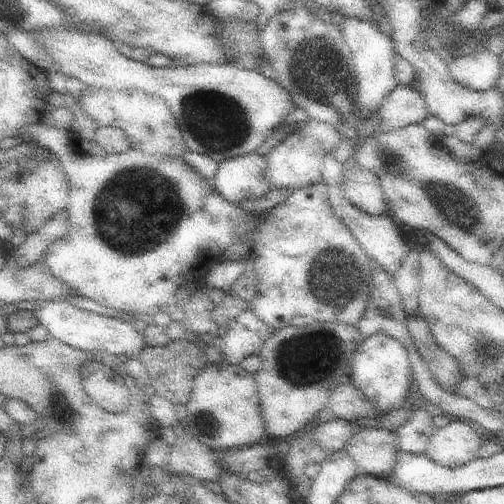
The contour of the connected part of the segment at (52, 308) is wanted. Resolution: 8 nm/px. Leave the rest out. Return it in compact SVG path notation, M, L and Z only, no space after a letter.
M65 300L46 301L42 304L28 305L31 311L38 317L41 324L50 335L55 336L62 342L71 347L82 349L86 352L103 352L105 355L114 354L114 356L123 359L139 359L143 350L148 346L145 336L136 331L133 321L127 321L119 318L118 315L108 317L79 309Z

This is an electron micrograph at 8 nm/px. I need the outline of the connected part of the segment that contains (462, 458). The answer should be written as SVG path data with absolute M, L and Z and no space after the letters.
M450 418L450 423L437 427L430 438L425 453L447 469L464 466L479 458L480 445L485 440L498 440L498 435L489 433L486 437L478 435L467 423Z

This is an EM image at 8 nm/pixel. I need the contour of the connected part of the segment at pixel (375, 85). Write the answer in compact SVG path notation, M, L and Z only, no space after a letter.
M346 17L344 18L341 31L343 32L346 44L349 46L349 49L351 50L353 56L353 63L355 64L355 77L357 80L357 85L359 86L357 101L355 102L358 116L361 117L364 121L372 122L369 118L372 118L374 114L377 114L377 110L381 107L381 104L384 102L384 99L390 94L390 92L392 92L392 90L394 90L394 88L396 88L397 85L397 80L395 77L395 56L397 53L395 42L384 32L380 31L380 28L378 27L378 23L376 21L362 20L356 17Z

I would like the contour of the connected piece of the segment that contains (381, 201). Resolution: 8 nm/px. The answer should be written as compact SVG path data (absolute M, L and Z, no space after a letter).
M343 164L343 191L360 210L391 216L381 178L374 169L352 169Z

